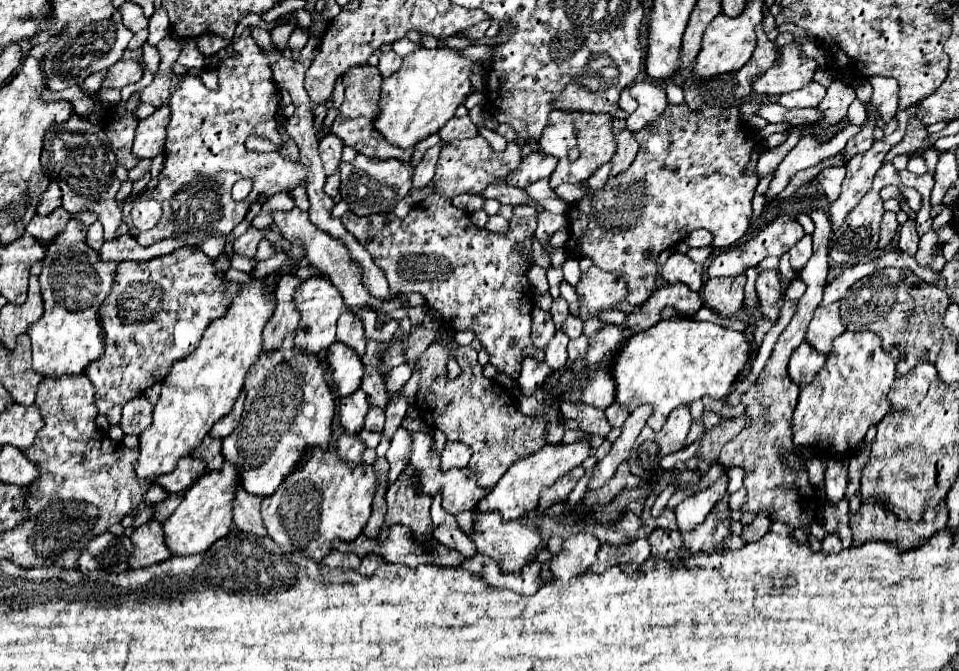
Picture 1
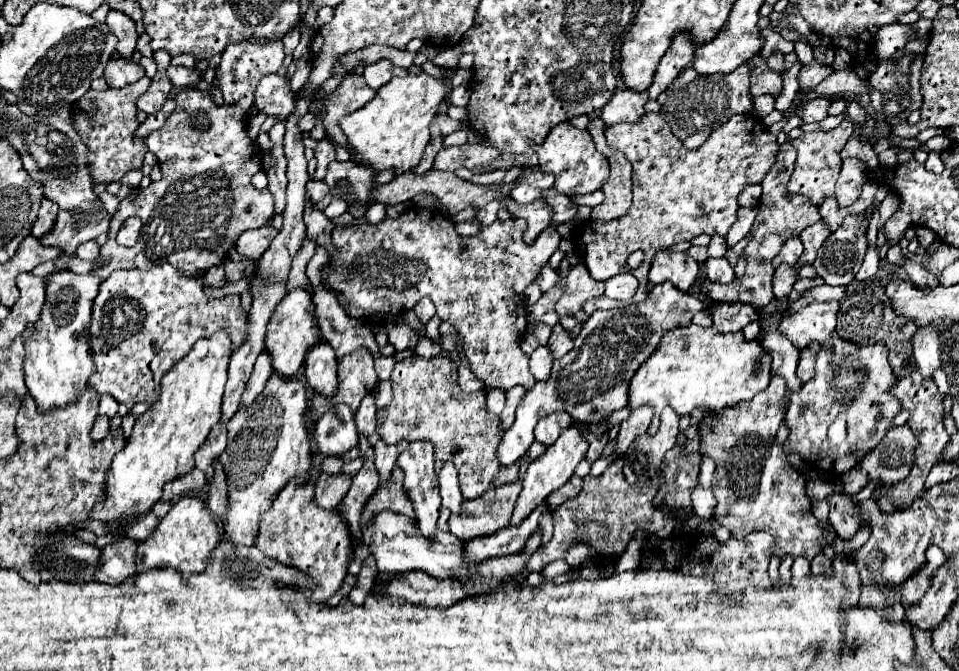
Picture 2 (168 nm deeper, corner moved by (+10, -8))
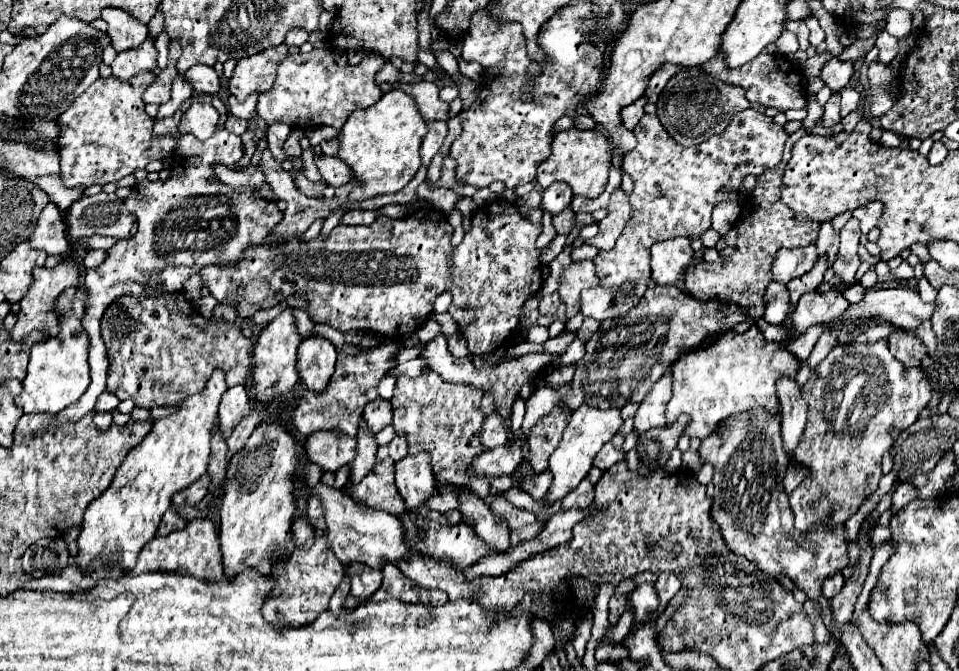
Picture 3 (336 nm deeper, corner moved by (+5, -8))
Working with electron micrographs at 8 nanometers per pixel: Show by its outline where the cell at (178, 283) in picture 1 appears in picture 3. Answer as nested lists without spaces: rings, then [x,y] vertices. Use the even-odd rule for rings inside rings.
[[[183,291],[147,299],[123,295],[103,315],[101,333],[109,355],[107,391],[119,399],[133,399],[145,409],[175,405],[203,391],[215,369],[227,373],[229,387],[243,385],[251,365],[251,339],[243,337],[237,325],[213,327],[209,319],[191,309]]]

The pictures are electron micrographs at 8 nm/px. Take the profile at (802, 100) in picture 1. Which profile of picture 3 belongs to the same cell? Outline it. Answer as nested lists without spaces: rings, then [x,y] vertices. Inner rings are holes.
[[[833,93],[829,97],[829,101],[825,103],[825,115],[823,115],[823,127],[833,127],[841,121],[841,115],[839,115],[839,93]]]

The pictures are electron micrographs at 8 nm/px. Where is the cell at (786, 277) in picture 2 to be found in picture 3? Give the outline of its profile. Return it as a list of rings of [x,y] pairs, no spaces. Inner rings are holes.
[[[771,281],[765,291],[765,315],[763,319],[771,325],[781,325],[789,315],[789,299],[787,299],[787,287],[783,283]]]

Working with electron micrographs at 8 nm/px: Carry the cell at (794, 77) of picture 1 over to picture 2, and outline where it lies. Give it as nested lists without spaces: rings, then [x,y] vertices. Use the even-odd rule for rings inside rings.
[[[816,63],[814,65],[802,65],[798,73],[798,83],[800,83],[800,95],[808,95],[818,83],[822,83],[828,75],[832,73],[832,67]]]

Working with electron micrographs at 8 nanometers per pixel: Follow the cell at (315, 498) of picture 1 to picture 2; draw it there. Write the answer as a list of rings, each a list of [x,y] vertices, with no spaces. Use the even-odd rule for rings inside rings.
[[[290,479],[290,483],[274,499],[270,509],[262,515],[258,539],[254,545],[268,557],[304,571],[310,577],[310,587],[314,591],[312,599],[326,601],[340,589],[348,573],[348,563],[352,561],[354,549],[340,505],[334,509],[318,507],[314,501],[314,487],[314,483],[300,485],[296,479]]]

